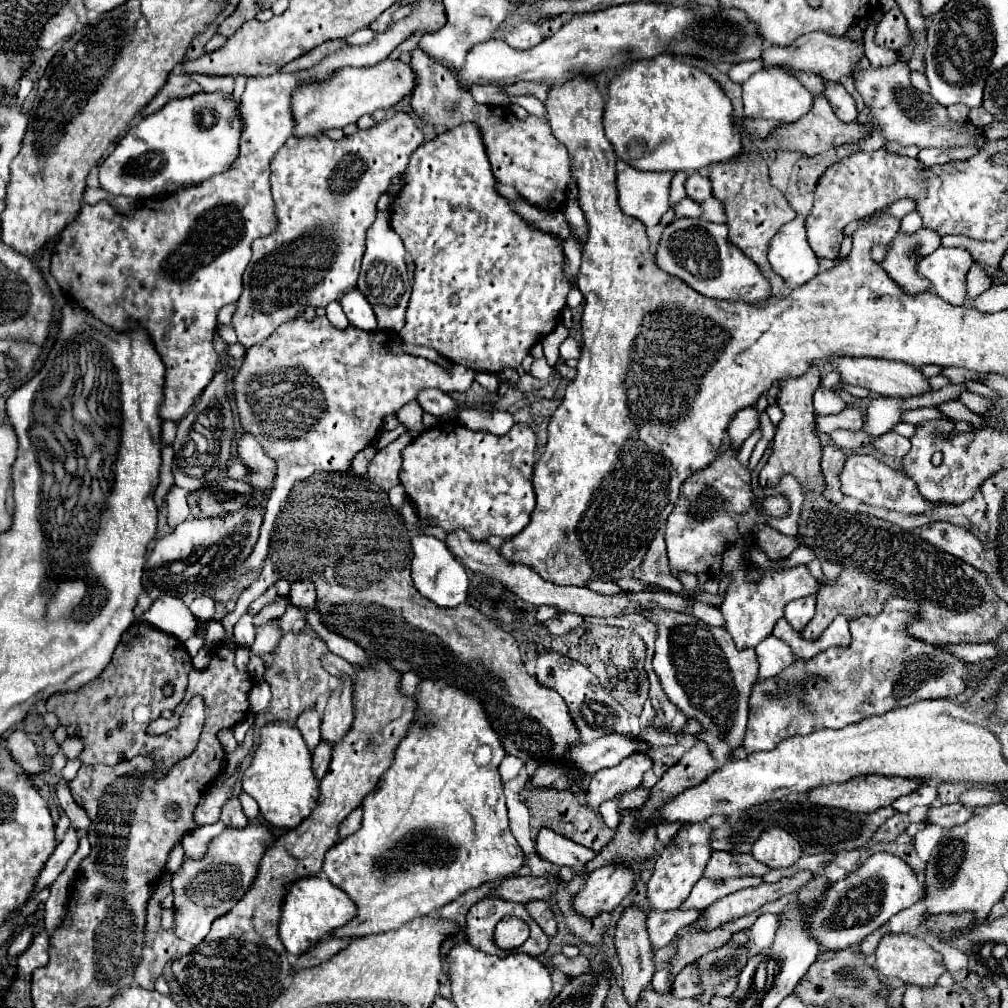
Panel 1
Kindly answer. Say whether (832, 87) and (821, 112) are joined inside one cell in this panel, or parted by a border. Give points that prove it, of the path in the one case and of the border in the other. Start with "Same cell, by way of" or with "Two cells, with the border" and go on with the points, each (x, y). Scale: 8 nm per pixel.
Two cells, with the border (823, 93), (824, 97), (828, 98), (833, 107), (833, 112), (835, 112), (841, 122), (856, 122)

